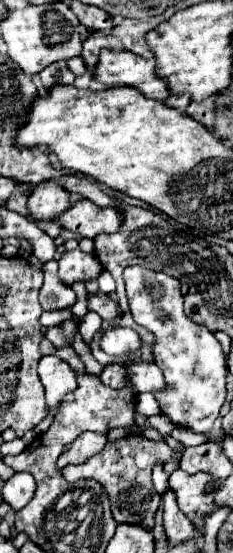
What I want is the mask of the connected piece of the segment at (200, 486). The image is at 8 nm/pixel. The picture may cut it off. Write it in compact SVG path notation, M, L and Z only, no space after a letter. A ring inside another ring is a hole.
M175 470L169 476L169 490L175 492L179 510L183 514L193 512L213 512L213 478L205 472L187 474L183 470Z

